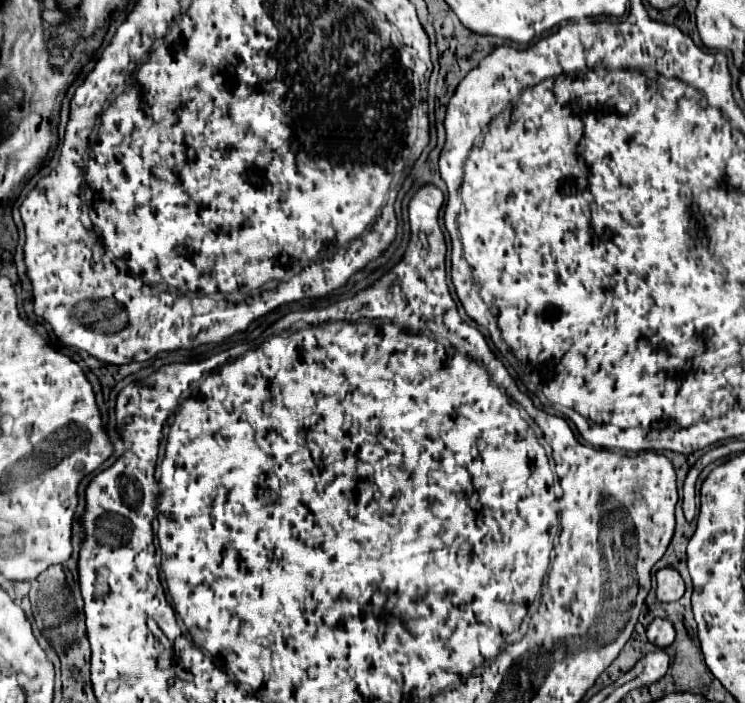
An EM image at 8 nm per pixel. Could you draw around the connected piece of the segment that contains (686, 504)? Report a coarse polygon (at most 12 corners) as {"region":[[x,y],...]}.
{"region":[[697,467],[689,473],[683,487],[683,513],[693,521]]}

